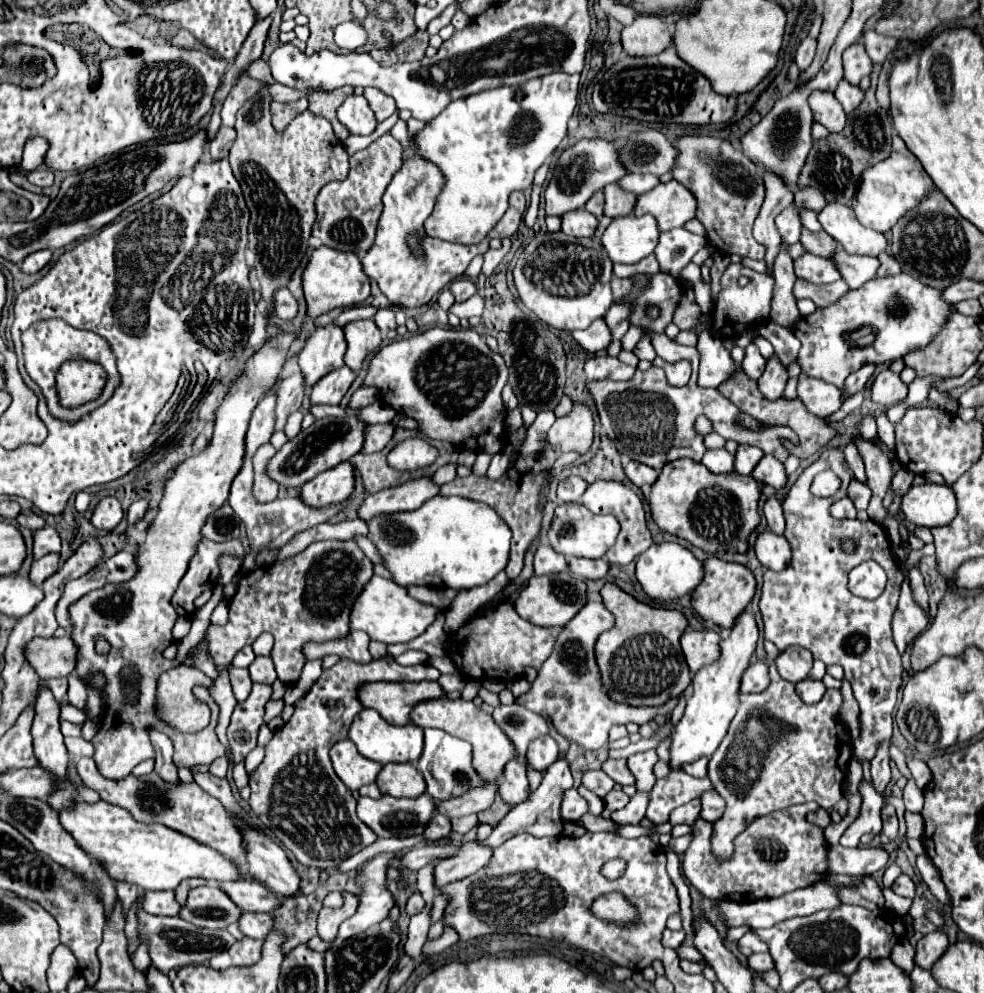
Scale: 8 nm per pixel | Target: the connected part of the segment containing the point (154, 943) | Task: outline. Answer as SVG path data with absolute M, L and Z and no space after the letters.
M144 910L136 912L138 916L138 940L150 942L148 944L148 954L152 958L152 964L160 972L168 972L172 968L182 968L186 964L206 964L212 956L218 952L230 948L234 944L234 938L228 934L228 930L208 930L208 928L198 928L180 916L150 916Z

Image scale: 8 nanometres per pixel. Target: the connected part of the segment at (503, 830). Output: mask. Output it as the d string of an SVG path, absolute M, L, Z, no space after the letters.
M556 760L544 774L544 780L542 784L530 794L530 798L522 804L518 804L516 808L512 808L502 820L500 824L492 830L492 834L484 840L486 846L500 846L502 842L506 842L508 838L516 836L516 834L532 834L532 836L558 836L562 834L562 820L558 816L558 804L562 804L562 792L566 792L566 788L572 788L574 780L572 780L572 774L570 774L570 768L568 768L568 762L566 760Z

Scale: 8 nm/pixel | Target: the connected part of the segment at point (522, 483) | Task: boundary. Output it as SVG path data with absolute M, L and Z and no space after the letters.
M544 436L542 448L536 454L524 456L520 452L520 448L514 448L510 442L506 442L502 446L502 454L506 454L510 460L502 478L492 480L486 474L484 476L470 474L466 478L456 478L456 480L444 484L440 488L440 494L448 494L448 496L458 494L458 496L464 496L470 500L480 500L480 502L492 506L502 516L502 520L512 530L512 548L510 548L510 560L506 566L506 574L510 580L516 580L524 568L524 556L526 556L528 548L540 534L542 502L546 500L546 492L542 492L542 488L548 486L548 482L550 482L550 472L552 472L554 462L558 460L558 454L554 452L554 448L550 448L550 442L546 440L546 436Z

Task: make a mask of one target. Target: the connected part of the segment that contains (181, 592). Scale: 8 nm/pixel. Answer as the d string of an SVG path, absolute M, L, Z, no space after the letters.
M204 538L200 542L198 552L192 556L190 566L188 566L188 570L192 570L192 572L188 572L180 580L180 586L178 586L176 594L172 596L172 606L176 608L178 616L190 618L194 614L194 610L196 610L194 598L198 594L202 594L202 590L214 586L214 582L218 578L222 556L234 556L234 558L244 560L246 550L240 540L214 542L214 540Z

